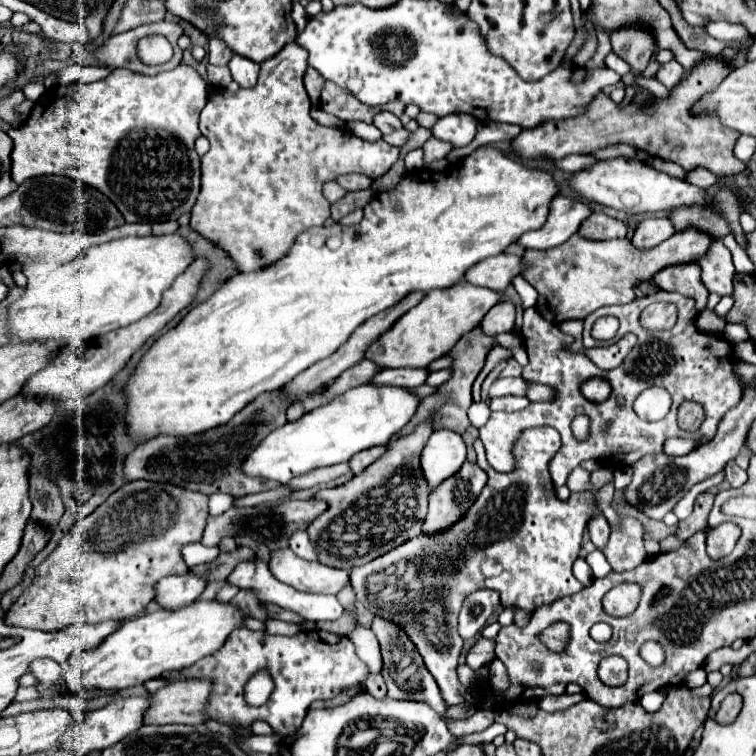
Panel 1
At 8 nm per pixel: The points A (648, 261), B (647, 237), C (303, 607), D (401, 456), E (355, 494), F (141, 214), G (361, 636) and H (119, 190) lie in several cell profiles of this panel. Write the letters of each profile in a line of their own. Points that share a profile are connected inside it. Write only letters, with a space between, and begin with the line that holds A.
A
B
C
D E
F H
G

